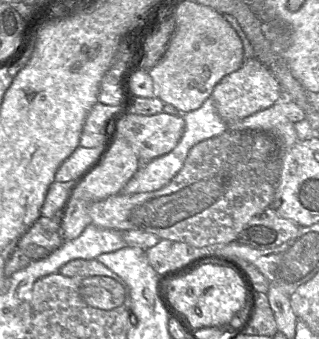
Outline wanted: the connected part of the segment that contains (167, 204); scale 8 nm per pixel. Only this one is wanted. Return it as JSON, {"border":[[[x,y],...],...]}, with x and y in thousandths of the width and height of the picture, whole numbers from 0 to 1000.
{"border":[[[712,381],[702,392],[683,401],[636,413],[608,428],[596,440],[567,501],[511,555],[489,563],[423,572],[392,572],[376,566],[329,587],[288,596],[279,619],[285,658],[317,673],[354,676],[367,681],[439,678],[467,684],[492,693],[502,705],[577,714],[611,729],[652,729],[677,720],[715,720],[743,711],[743,702],[762,670],[796,637],[853,608],[859,593],[862,552],[878,510],[881,460],[881,440],[868,416],[850,398],[803,383],[746,386]]]}

